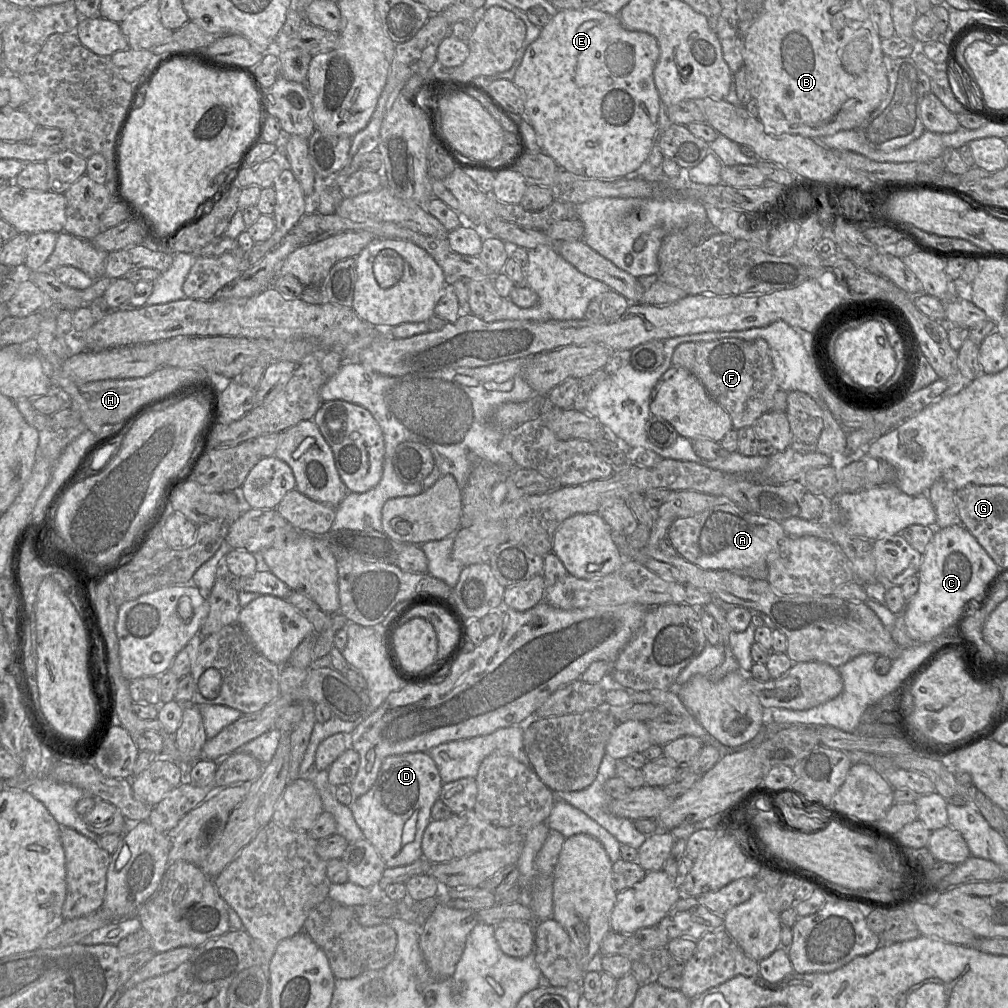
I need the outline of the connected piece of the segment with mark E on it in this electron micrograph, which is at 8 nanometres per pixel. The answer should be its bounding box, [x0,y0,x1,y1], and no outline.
[513,8,670,178]

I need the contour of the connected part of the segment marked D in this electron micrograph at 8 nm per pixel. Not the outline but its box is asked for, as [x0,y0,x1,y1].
[350,752,443,868]

